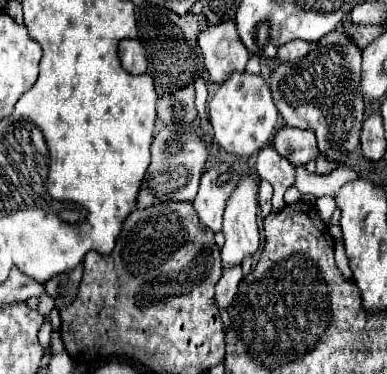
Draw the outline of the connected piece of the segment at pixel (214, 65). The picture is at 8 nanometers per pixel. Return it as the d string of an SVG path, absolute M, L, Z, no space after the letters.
M233 20L205 28L197 42L203 52L211 82L221 84L229 78L231 72L245 72L249 52L243 46Z

